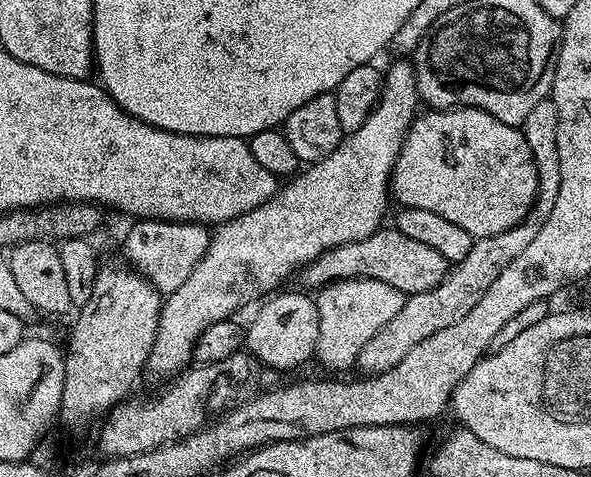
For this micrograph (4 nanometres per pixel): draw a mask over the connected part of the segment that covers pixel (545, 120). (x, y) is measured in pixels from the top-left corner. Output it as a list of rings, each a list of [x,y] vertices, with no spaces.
[[[545,99],[526,115],[522,126],[522,132],[526,143],[530,143],[532,154],[536,157],[536,170],[538,171],[538,192],[536,201],[532,205],[531,212],[528,213],[524,222],[514,226],[510,231],[499,233],[493,237],[482,237],[473,240],[470,255],[466,259],[455,262],[448,270],[448,278],[438,287],[430,291],[413,293],[405,300],[402,311],[362,347],[360,354],[356,356],[355,368],[361,369],[361,374],[371,375],[373,373],[385,373],[394,368],[398,363],[402,363],[405,355],[410,349],[422,343],[422,339],[430,339],[434,331],[442,331],[442,327],[450,327],[450,323],[458,323],[462,315],[466,315],[474,308],[474,303],[482,299],[482,294],[490,288],[490,283],[502,275],[505,267],[510,267],[514,263],[514,258],[522,255],[526,251],[526,246],[533,241],[534,235],[550,219],[554,211],[554,203],[558,203],[558,187],[562,187],[562,175],[560,174],[560,164],[558,163],[558,111],[550,99]]]

